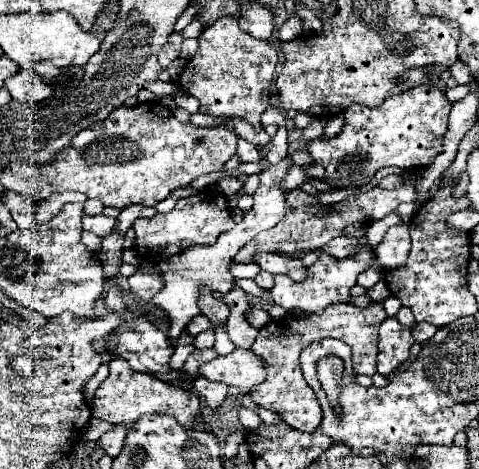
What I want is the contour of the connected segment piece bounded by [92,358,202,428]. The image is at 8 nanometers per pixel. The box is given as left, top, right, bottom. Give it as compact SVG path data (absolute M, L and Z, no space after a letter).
M122 358L110 362L110 376L108 380L104 380L104 384L98 386L92 402L92 416L112 424L122 424L126 428L132 428L142 414L170 414L184 428L196 428L200 410L202 406L198 392L184 388L180 390L178 386L166 384L146 372L134 372L130 364L126 364L126 360Z

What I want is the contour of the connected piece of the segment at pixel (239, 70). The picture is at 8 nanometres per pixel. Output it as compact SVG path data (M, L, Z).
M222 18L200 34L200 48L188 60L180 82L200 102L200 112L216 118L240 118L262 124L260 116L270 106L270 86L278 64L278 50L268 40L256 40L238 28L234 18Z

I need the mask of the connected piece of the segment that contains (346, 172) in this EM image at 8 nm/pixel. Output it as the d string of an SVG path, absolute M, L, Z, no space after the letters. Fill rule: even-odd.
M418 86L412 88L408 92L396 94L392 98L386 98L380 106L376 108L368 108L368 106L348 106L344 110L344 120L346 126L342 130L342 134L338 134L336 138L328 138L328 140L310 140L308 142L308 154L312 158L310 164L304 164L302 170L308 178L312 180L322 180L330 186L338 186L338 188L360 188L366 186L380 168L386 166L396 166L402 170L418 170L420 166L430 166L434 162L434 158L442 152L442 138L448 130L448 114L450 114L450 102L446 100L446 96L442 94L442 90L434 88L434 86Z

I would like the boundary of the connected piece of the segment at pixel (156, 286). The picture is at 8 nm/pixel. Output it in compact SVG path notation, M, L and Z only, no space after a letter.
M140 268L128 278L128 282L130 282L130 288L132 288L134 296L138 296L140 300L146 300L146 302L148 302L156 292L162 290L160 278L150 276L150 274L146 274L144 270L140 270Z

